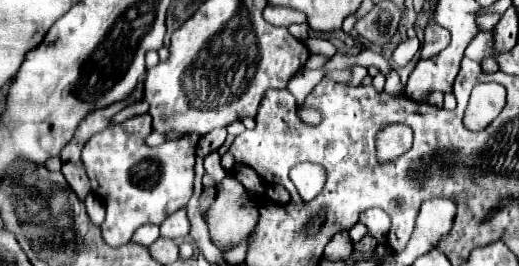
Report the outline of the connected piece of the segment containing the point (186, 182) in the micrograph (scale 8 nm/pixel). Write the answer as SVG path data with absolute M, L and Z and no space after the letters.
M107 127L85 143L83 163L89 179L97 185L92 186L97 187L95 193L105 203L107 219L101 231L111 247L129 243L133 231L145 223L161 225L165 217L183 209L193 195L195 145L189 141L177 153L157 153L157 149L145 145L135 127Z

